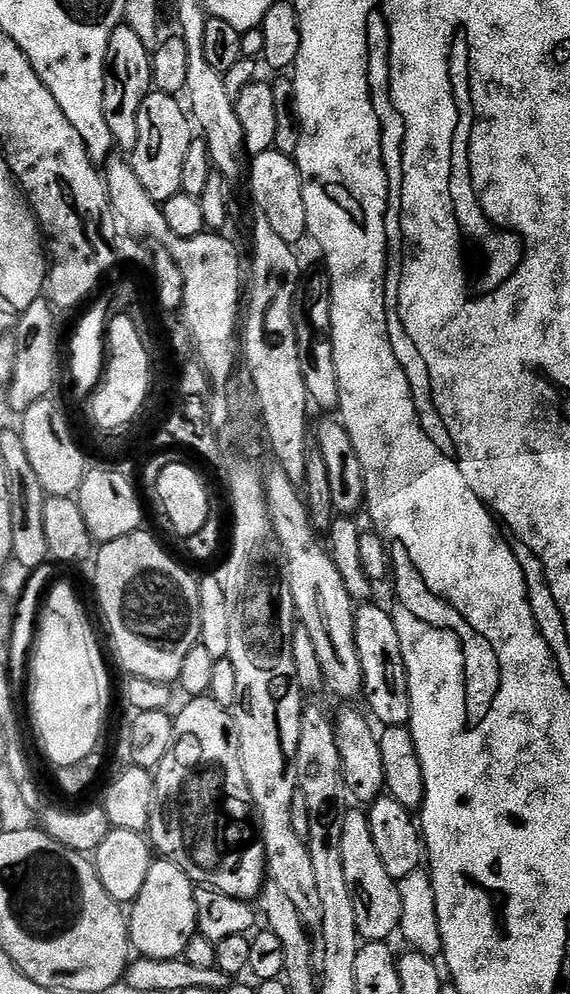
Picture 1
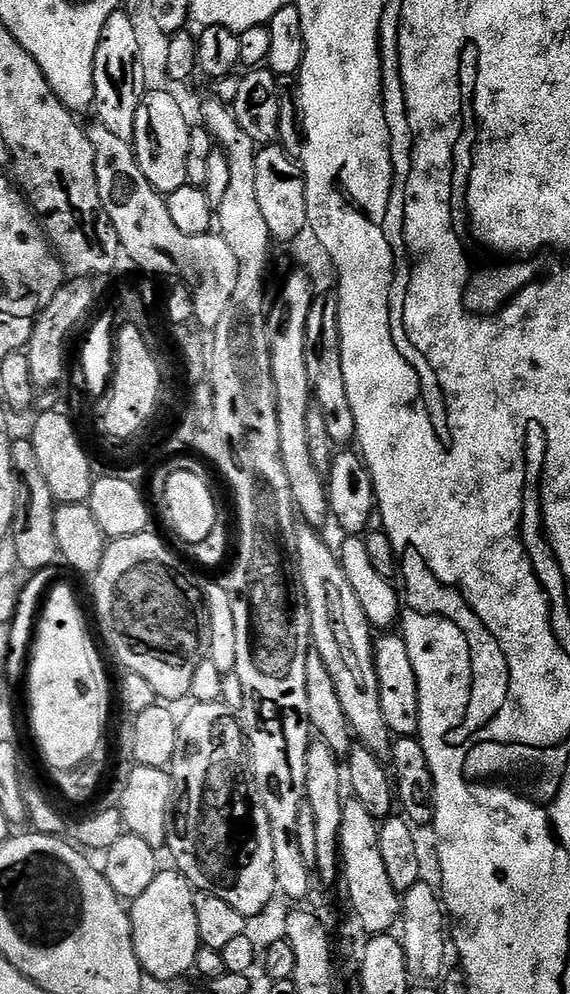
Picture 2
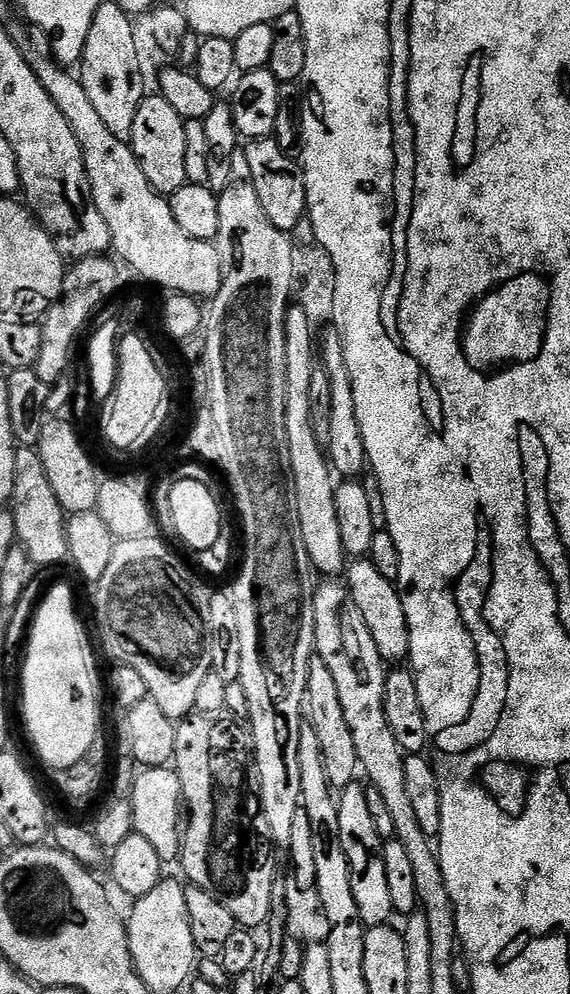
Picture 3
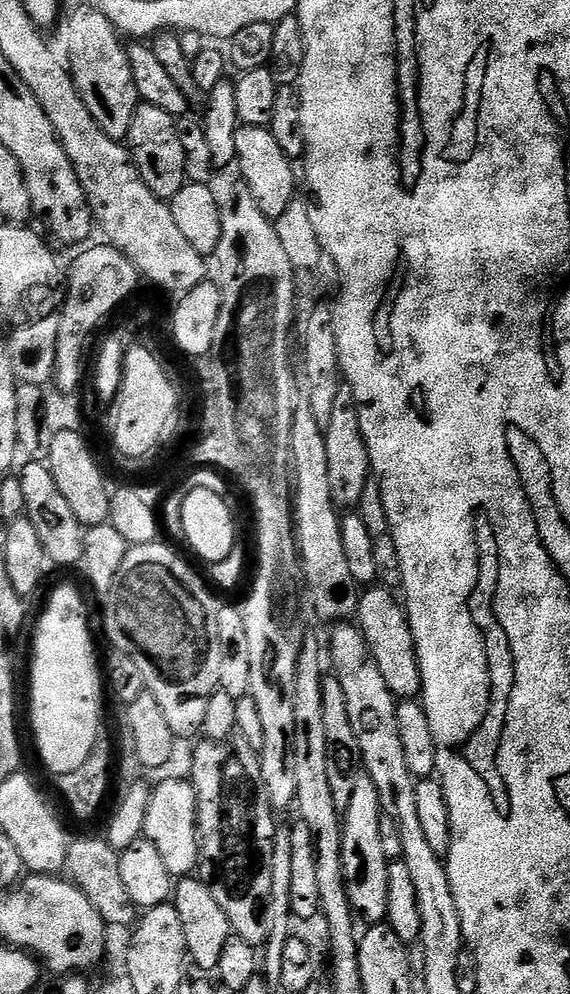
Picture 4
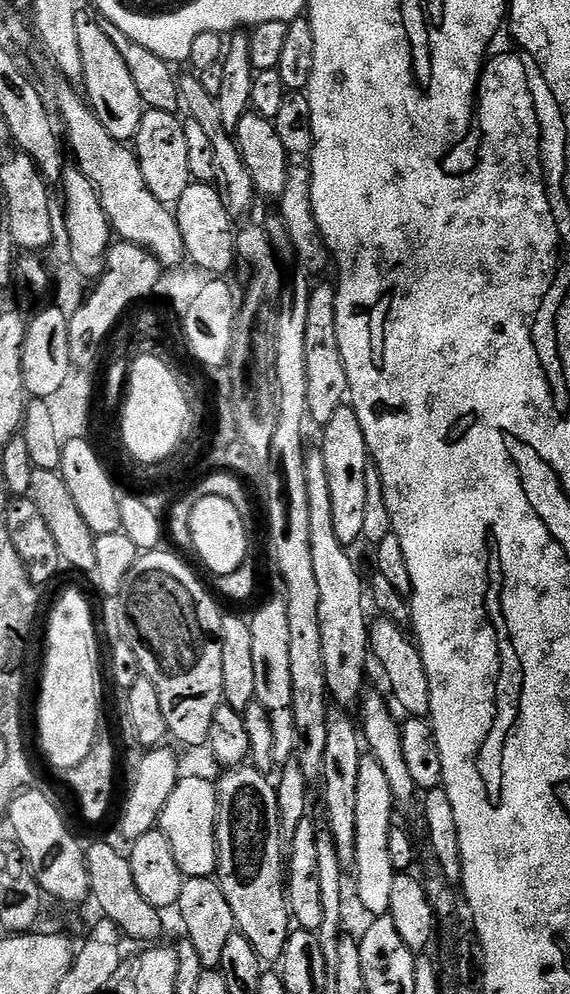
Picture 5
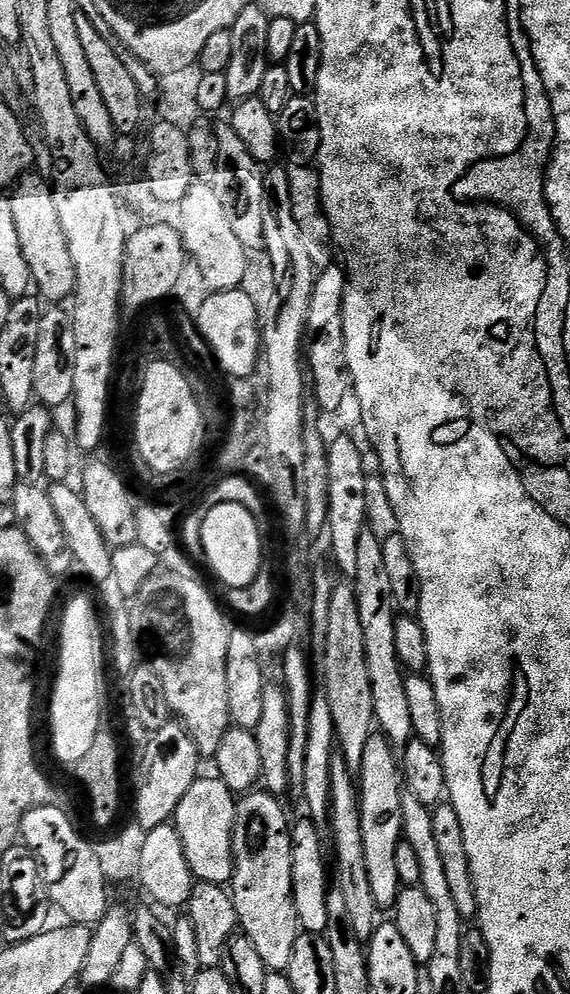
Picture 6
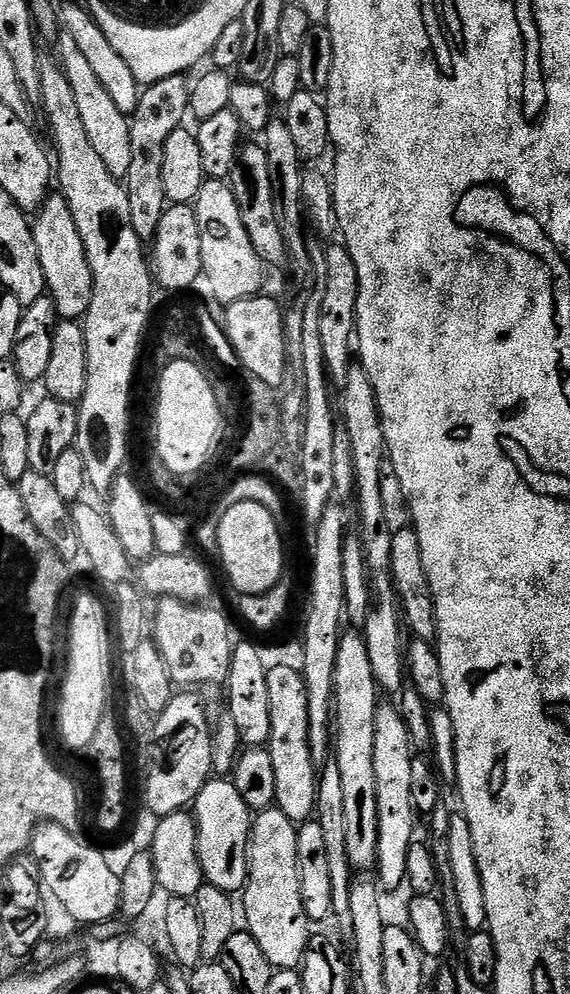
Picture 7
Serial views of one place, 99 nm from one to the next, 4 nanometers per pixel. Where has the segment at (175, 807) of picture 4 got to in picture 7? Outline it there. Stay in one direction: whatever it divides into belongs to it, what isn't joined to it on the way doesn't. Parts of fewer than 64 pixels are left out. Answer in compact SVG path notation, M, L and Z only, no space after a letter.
M213 778L198 794L194 805L198 830L198 862L207 883L229 894L243 893L248 884L248 846L252 843L253 812L228 778Z

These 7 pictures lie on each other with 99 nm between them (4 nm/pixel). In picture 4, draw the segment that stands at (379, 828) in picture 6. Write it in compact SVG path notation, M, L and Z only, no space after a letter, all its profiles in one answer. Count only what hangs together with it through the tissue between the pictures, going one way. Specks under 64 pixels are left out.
M361 774L354 786L350 806L342 813L342 864L344 881L352 907L365 921L380 922L388 914L388 865L386 854L382 854L382 837L378 826L382 809L378 789L367 774Z

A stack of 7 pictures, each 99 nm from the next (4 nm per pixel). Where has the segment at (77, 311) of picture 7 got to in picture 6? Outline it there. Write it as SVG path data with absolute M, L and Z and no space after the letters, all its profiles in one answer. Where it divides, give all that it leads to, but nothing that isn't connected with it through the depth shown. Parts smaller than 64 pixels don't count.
M29 171L16 181L10 199L14 226L18 229L18 246L22 246L22 258L26 258L26 266L30 266L35 291L45 301L64 302L67 296L69 299L76 291L76 271L74 258L70 258L70 242L66 242L66 230L62 230L58 202L54 202L51 183L37 171Z

